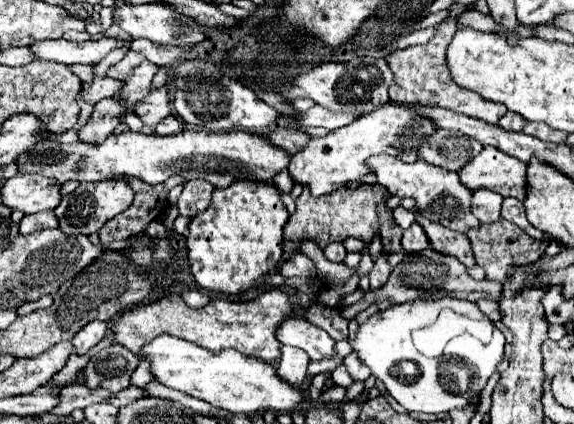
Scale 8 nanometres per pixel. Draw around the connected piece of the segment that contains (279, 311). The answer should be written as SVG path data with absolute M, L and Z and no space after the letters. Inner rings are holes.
M270 289L262 293L260 297L252 301L228 301L228 299L212 299L202 309L188 307L180 297L164 297L152 305L140 305L132 311L124 313L112 323L112 331L116 335L116 341L128 347L128 351L142 355L142 345L154 339L156 335L168 333L172 337L196 343L208 351L224 351L224 349L236 349L242 355L262 359L266 363L272 363L274 359L280 359L280 343L276 339L276 331L284 319L294 317L294 303L290 295L282 289Z

